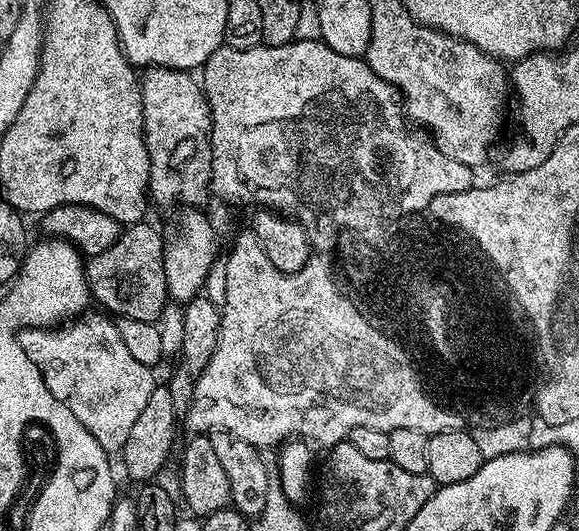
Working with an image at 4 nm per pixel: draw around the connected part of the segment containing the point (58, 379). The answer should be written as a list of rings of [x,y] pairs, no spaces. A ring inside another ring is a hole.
[[[84,314],[53,328],[25,328],[17,339],[29,362],[39,371],[49,394],[73,410],[73,418],[97,438],[108,454],[119,454],[141,409],[149,403],[149,394],[153,394],[157,380],[148,365],[137,362],[129,354],[112,319],[91,315]]]

